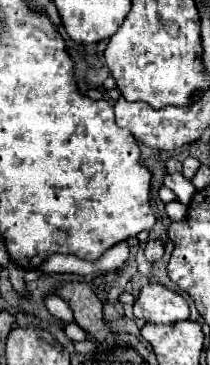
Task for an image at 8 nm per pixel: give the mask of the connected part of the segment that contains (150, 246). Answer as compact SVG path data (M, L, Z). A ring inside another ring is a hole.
M149 240L145 246L145 258L149 262L157 262L163 256L163 244L159 240Z

